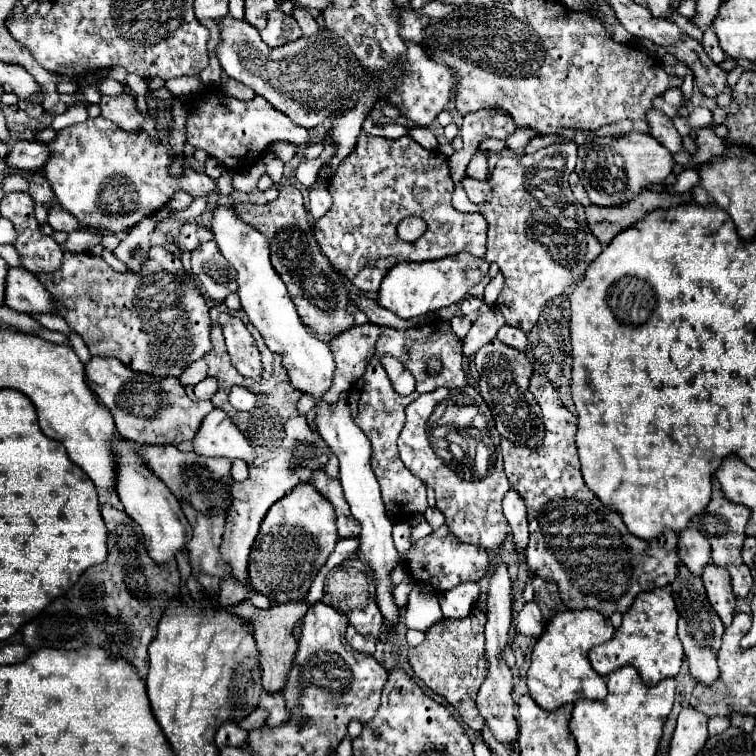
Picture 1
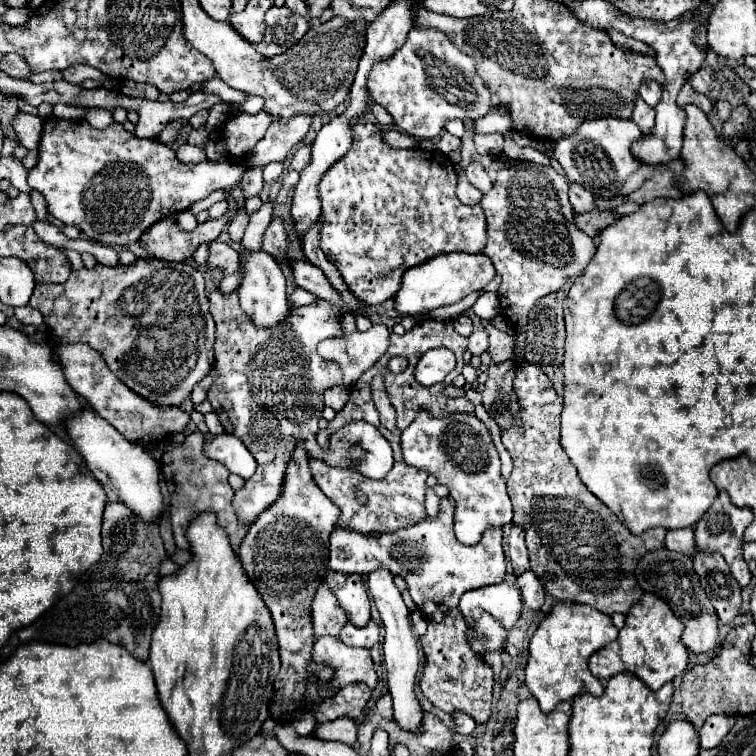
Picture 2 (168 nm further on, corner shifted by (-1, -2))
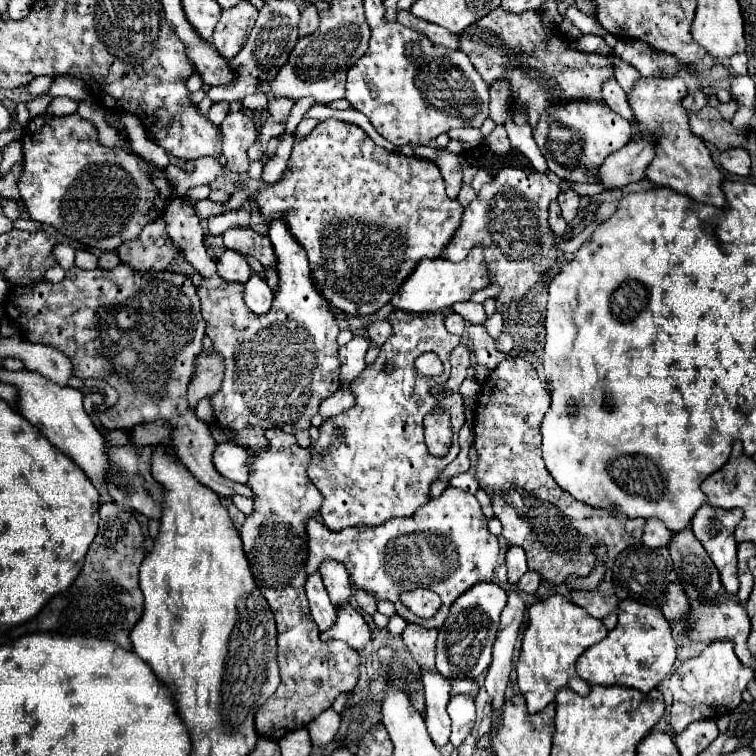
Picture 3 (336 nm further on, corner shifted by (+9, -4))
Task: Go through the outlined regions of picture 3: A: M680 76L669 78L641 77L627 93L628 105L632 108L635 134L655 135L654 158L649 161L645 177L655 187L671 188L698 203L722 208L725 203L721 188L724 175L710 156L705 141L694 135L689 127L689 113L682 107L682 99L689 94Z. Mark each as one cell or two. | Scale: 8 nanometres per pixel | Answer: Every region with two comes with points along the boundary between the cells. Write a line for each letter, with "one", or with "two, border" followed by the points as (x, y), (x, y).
A: one

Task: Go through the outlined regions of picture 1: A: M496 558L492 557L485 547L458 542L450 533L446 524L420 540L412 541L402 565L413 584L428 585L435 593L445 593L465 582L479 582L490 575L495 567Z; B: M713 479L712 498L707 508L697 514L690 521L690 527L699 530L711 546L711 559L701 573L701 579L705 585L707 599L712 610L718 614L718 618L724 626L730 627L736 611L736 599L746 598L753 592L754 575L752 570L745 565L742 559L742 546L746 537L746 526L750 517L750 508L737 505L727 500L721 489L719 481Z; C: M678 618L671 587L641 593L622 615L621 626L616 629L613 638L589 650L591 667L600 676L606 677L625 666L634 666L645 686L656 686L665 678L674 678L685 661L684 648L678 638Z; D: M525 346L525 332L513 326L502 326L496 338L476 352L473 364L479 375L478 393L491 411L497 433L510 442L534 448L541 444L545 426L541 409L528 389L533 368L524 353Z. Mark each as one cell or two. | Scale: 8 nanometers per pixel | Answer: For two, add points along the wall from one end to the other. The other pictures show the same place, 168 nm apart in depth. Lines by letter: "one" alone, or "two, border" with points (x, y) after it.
A: one
B: two, border (711, 561), (728, 572), (732, 591), (736, 598)
C: one
D: two, border (496, 338), (510, 345), (523, 352)

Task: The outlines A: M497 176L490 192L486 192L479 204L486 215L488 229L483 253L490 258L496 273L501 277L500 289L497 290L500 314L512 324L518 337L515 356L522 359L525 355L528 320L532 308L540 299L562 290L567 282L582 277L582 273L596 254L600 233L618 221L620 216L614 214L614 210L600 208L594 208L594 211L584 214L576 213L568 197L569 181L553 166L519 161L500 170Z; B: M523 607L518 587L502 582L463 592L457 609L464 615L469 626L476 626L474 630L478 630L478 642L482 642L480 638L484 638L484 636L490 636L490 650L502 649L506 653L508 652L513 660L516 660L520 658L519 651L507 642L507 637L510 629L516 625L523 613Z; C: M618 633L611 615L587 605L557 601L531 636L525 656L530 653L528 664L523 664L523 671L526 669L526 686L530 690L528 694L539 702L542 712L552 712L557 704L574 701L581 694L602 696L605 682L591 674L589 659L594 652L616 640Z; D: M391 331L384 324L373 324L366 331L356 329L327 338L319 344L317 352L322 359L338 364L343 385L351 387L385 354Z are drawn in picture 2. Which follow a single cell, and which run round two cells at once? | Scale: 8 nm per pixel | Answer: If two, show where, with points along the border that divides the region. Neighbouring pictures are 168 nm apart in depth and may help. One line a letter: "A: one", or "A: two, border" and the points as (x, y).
A: two, border (577, 213), (574, 217), (576, 224), (596, 242)
B: one
C: one
D: one

